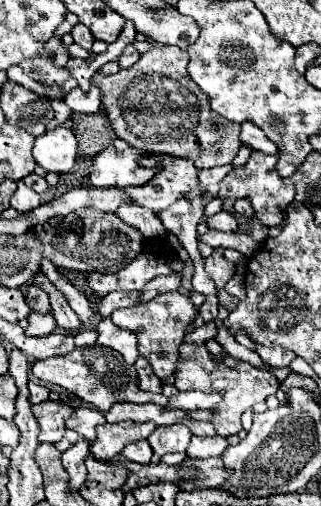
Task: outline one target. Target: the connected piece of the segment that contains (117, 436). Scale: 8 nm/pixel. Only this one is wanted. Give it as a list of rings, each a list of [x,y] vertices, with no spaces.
[[[116,422],[116,424],[102,424],[98,426],[98,438],[92,442],[90,452],[100,460],[108,460],[122,452],[122,448],[134,440],[148,438],[154,432],[156,424],[150,422]]]

